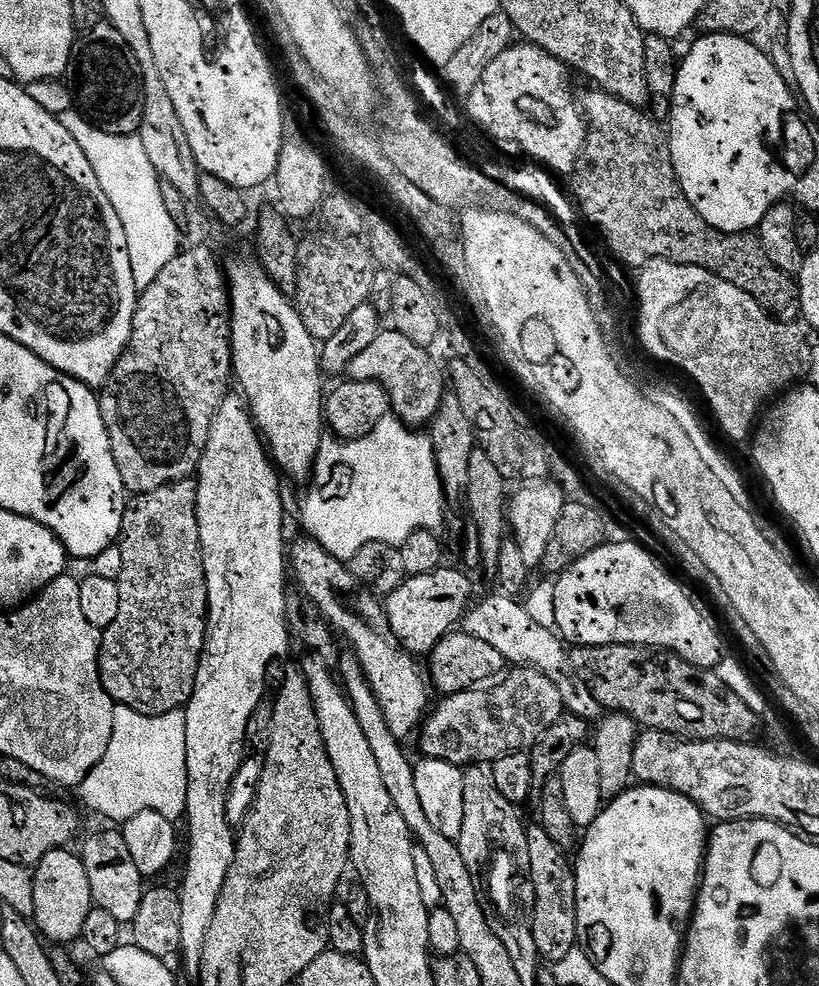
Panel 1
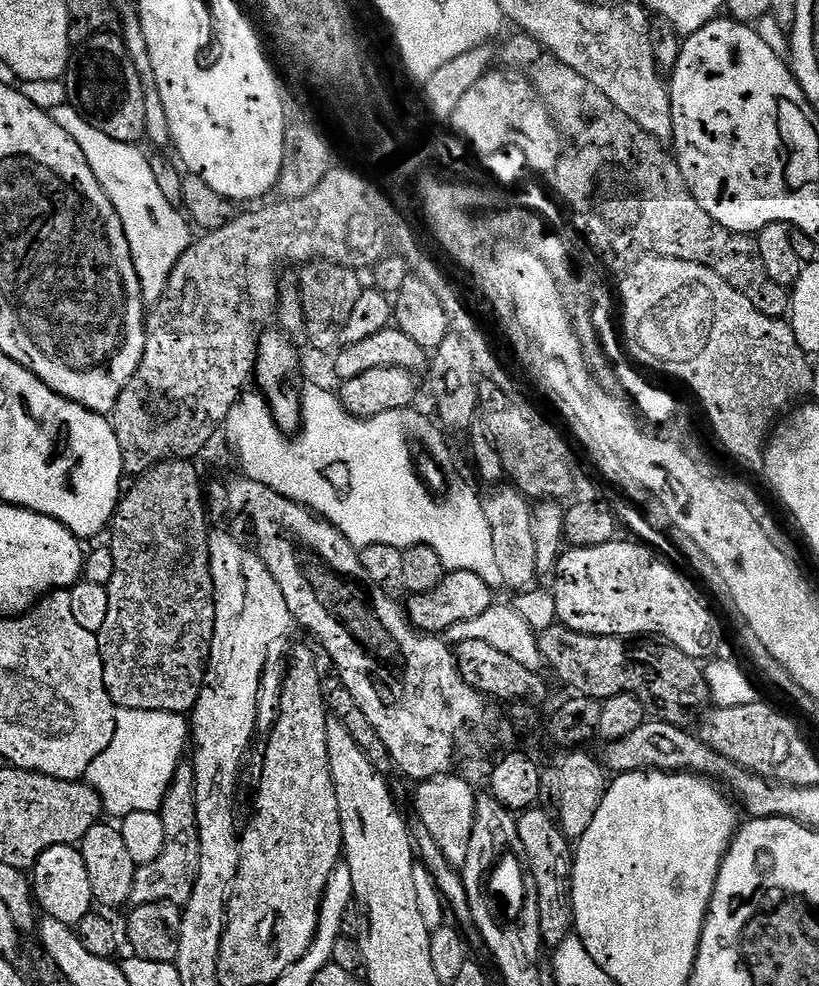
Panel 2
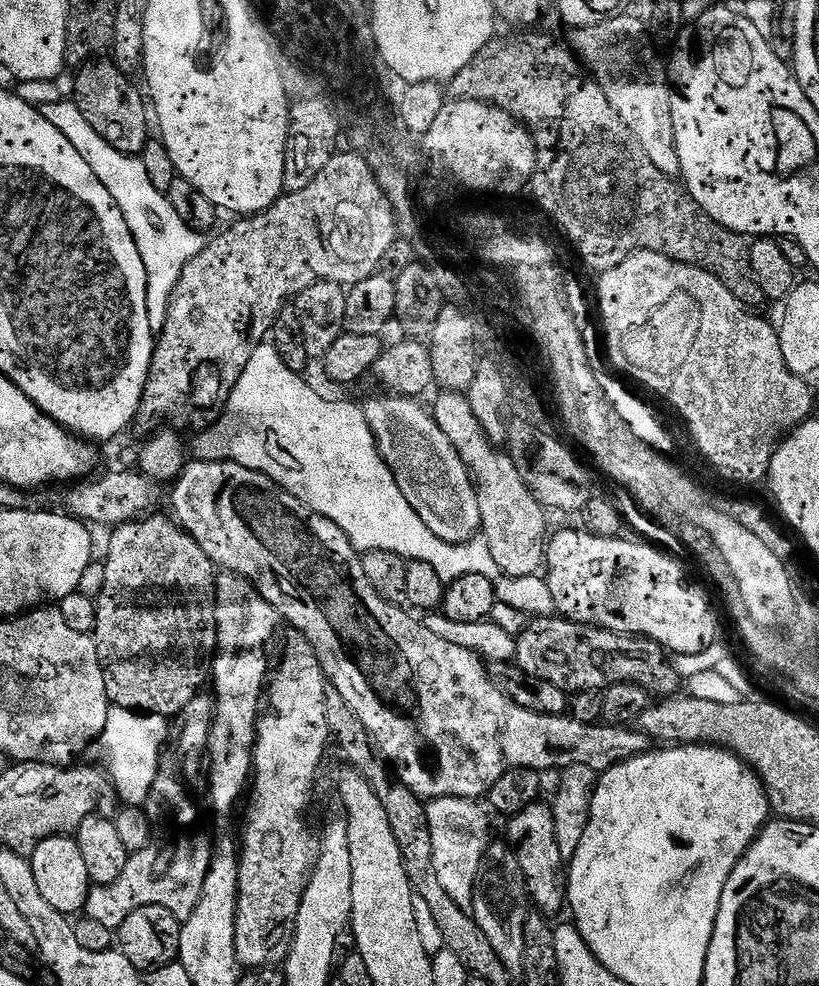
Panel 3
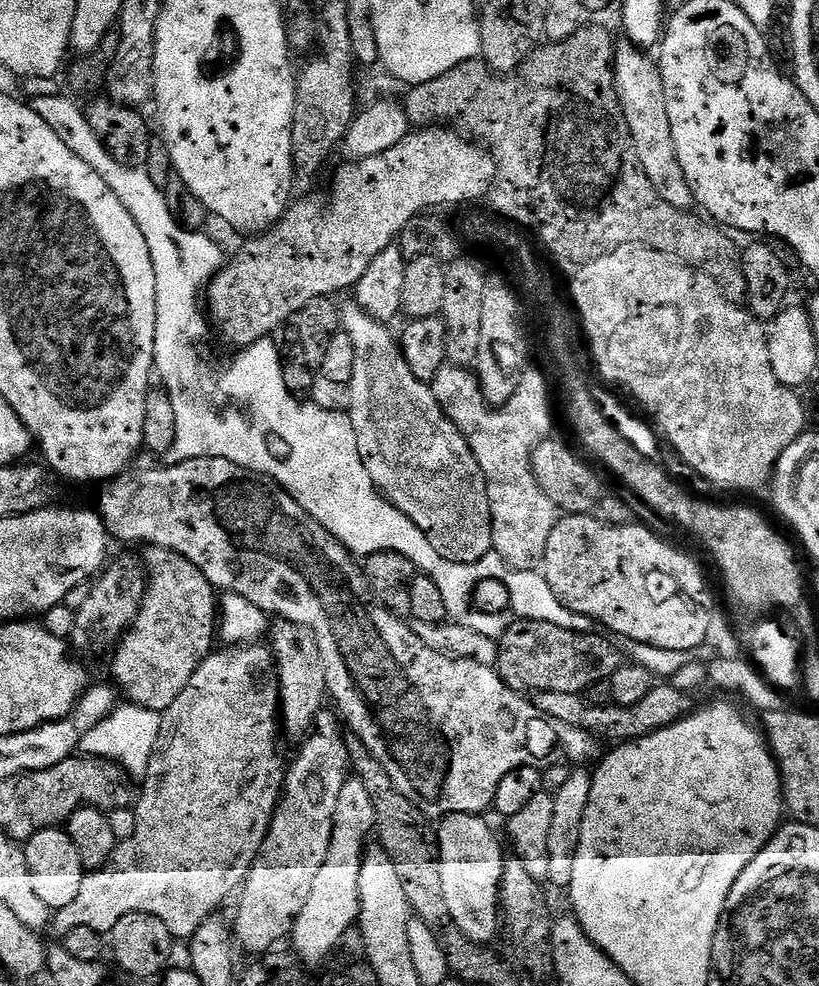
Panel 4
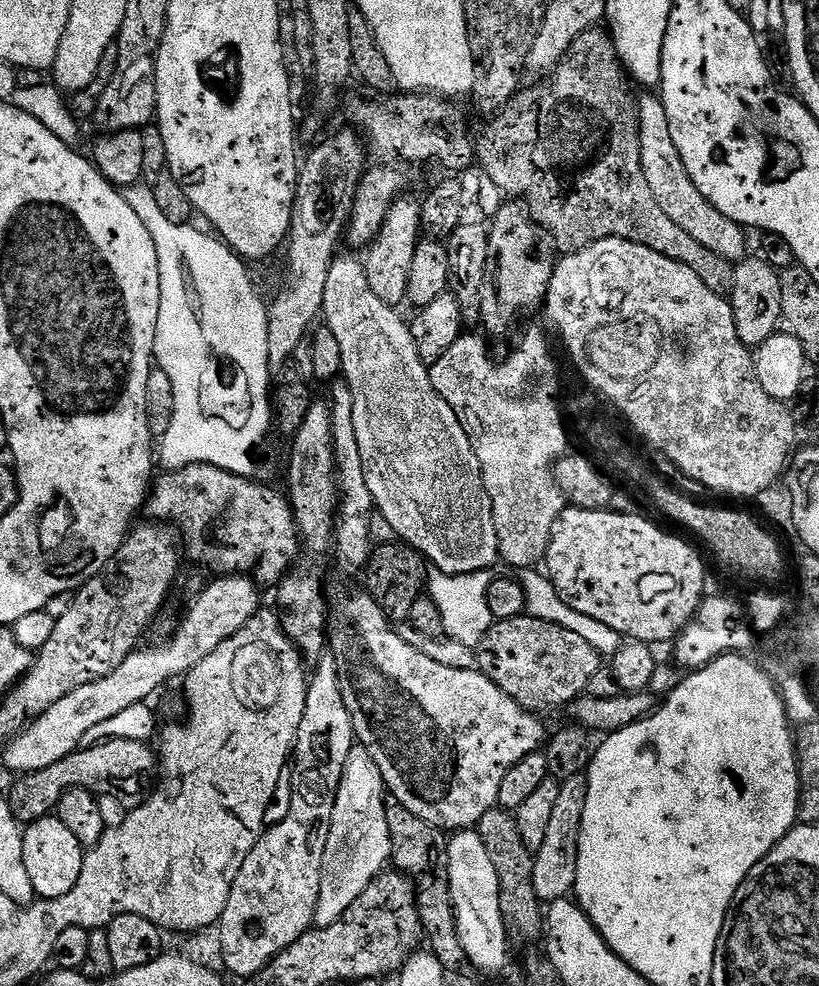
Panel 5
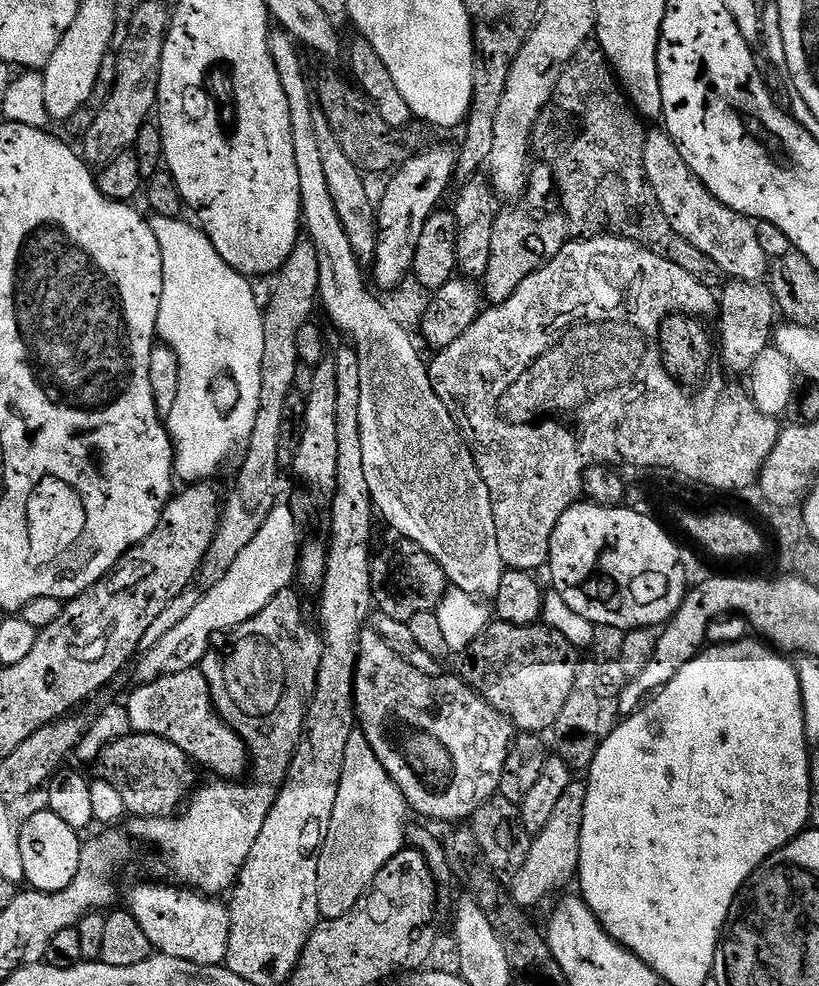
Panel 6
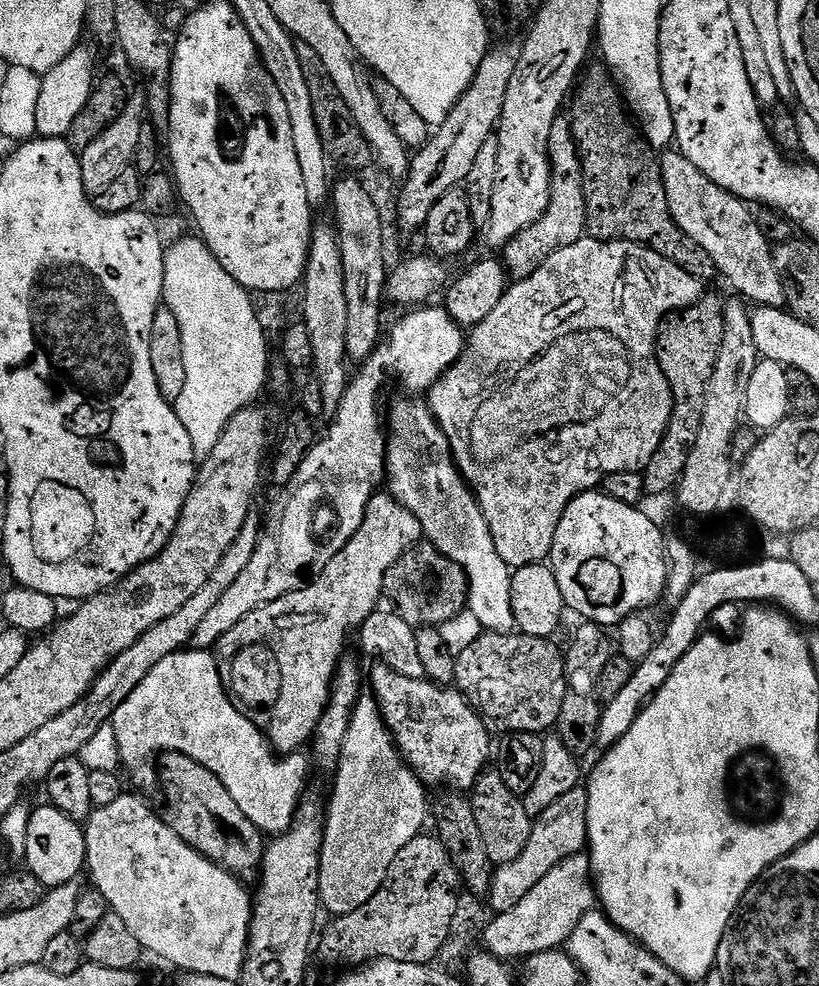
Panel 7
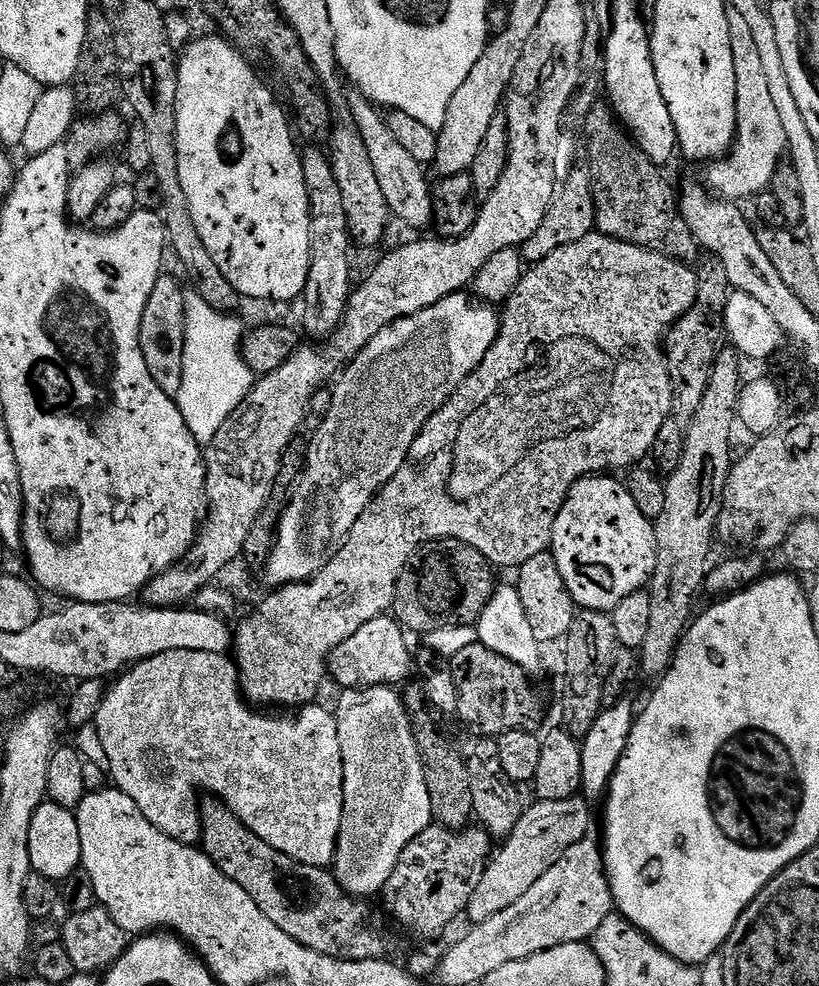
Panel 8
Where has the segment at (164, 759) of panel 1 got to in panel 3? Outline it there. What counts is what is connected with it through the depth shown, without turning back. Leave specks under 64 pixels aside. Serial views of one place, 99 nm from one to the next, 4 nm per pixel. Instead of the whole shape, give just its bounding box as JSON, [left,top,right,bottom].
[94,707,170,806]

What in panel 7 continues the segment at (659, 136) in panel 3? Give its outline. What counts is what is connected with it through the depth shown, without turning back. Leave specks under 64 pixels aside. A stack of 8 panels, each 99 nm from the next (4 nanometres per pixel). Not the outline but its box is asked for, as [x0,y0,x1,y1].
[658,150,784,308]

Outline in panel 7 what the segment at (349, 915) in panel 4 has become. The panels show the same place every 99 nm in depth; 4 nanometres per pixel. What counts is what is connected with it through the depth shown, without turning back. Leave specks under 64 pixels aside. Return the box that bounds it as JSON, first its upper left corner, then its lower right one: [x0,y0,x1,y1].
[320,695,430,918]

